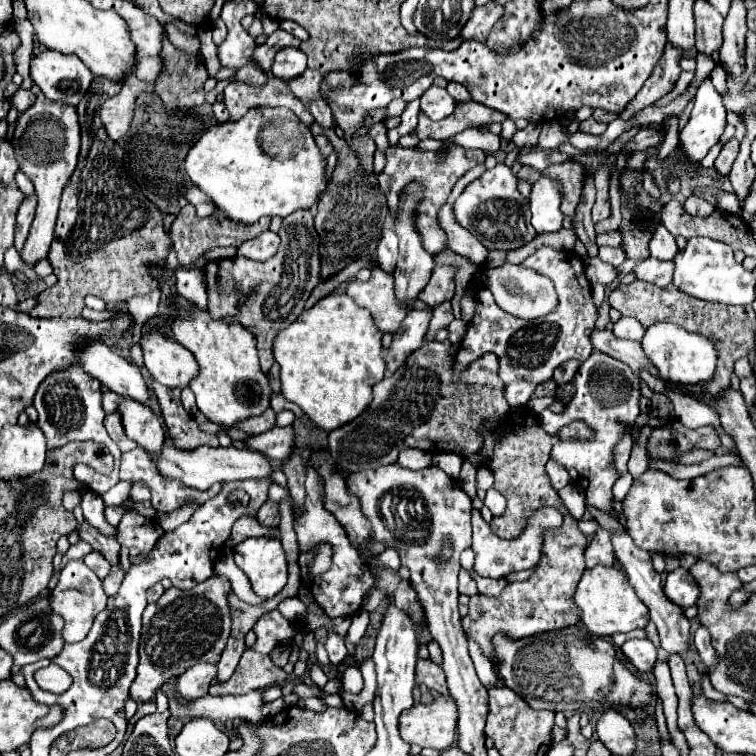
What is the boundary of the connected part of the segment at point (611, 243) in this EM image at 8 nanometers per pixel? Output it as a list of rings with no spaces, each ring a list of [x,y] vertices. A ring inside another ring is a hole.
[[[602,233],[596,237],[596,243],[602,247],[602,245],[608,245],[608,247],[618,247],[622,245],[622,235],[620,233]]]

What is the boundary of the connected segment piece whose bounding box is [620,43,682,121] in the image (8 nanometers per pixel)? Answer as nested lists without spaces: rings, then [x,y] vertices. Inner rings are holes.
[[[666,43],[662,59],[660,59],[660,63],[656,63],[656,71],[652,71],[652,75],[648,77],[648,81],[644,83],[640,93],[634,97],[634,101],[620,113],[620,119],[628,121],[636,111],[640,111],[646,105],[656,103],[660,97],[664,97],[672,89],[672,85],[676,83],[676,79],[682,73],[680,65],[678,65],[680,57],[682,57],[682,53],[676,51],[676,47],[672,47],[672,43]]]

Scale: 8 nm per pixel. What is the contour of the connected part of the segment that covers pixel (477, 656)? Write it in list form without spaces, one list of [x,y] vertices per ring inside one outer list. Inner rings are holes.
[[[468,639],[468,653],[470,653],[472,661],[474,661],[474,669],[476,669],[478,679],[480,679],[488,689],[494,687],[496,681],[498,681],[498,675],[496,675],[496,671],[492,669],[492,663],[488,661],[488,657],[480,651],[480,645],[478,645],[476,641],[472,641],[472,639]]]

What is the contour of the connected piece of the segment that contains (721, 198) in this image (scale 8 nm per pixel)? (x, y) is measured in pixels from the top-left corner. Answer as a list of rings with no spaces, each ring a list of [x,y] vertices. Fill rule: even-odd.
[[[718,191],[716,193],[716,209],[720,211],[728,211],[728,213],[740,213],[740,205],[738,205],[738,199],[734,193],[724,193],[724,191]]]

